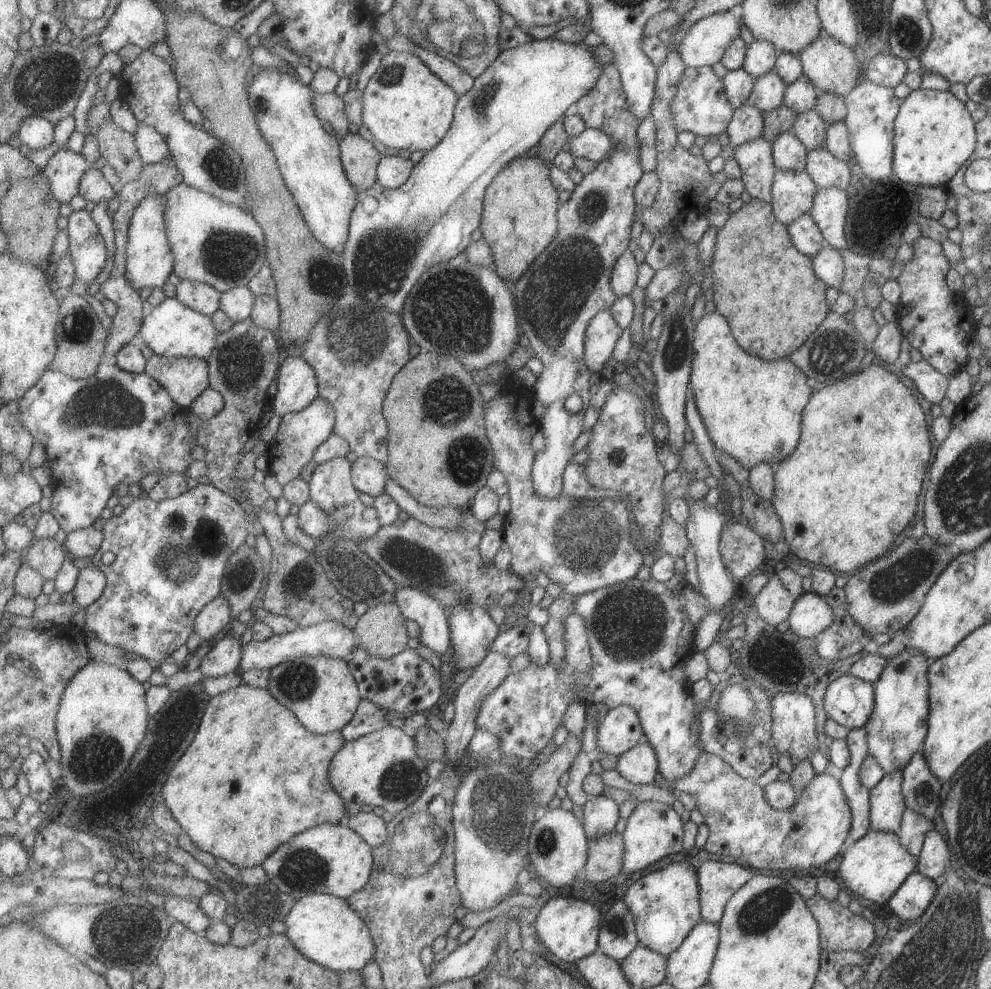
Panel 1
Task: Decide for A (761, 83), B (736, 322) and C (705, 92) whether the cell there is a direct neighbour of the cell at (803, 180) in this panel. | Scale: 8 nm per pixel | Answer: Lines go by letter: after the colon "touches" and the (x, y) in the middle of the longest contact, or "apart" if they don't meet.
A: apart
B: touches (774, 216)
C: apart

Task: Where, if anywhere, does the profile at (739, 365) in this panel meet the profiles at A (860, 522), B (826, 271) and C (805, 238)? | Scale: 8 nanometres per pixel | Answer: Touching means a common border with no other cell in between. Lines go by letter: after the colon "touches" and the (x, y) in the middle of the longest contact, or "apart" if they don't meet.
A: touches (799, 429)
B: apart
C: apart

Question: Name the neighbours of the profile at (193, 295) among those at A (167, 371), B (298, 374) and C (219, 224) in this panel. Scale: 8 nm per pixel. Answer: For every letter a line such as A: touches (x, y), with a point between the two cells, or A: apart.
A: apart
B: apart
C: touches (203, 282)

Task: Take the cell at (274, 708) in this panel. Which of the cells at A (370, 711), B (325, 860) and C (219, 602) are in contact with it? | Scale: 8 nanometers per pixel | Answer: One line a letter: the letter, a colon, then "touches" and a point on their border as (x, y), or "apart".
A: touches (343, 735)
B: touches (300, 833)
C: apart

